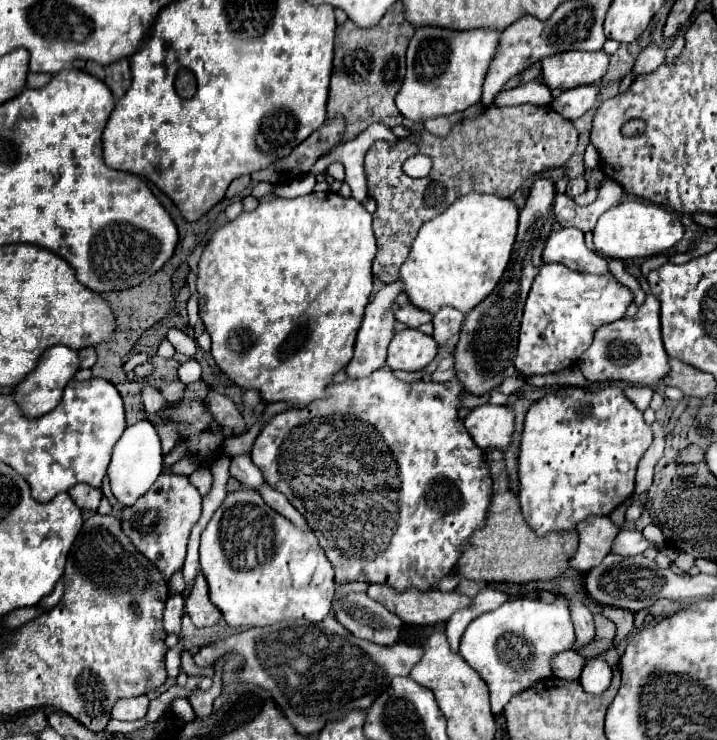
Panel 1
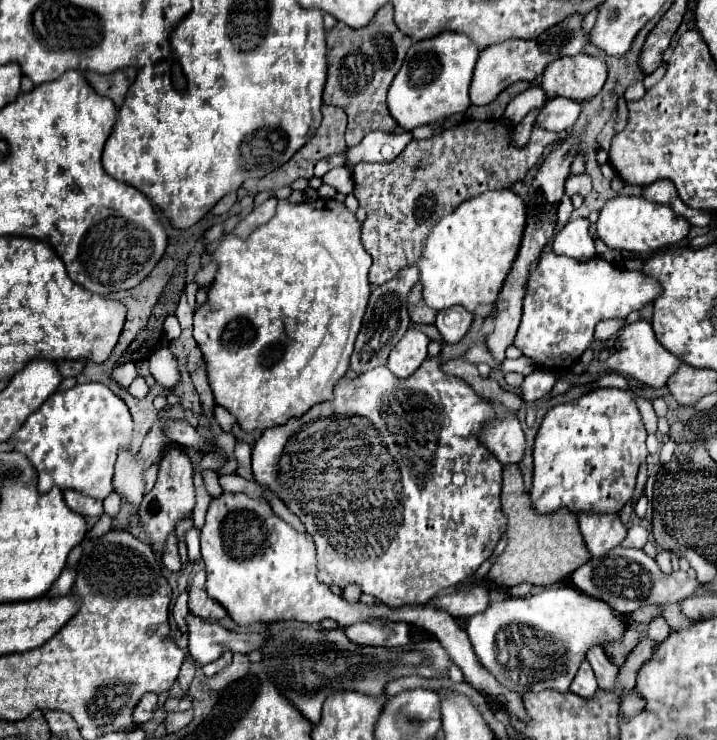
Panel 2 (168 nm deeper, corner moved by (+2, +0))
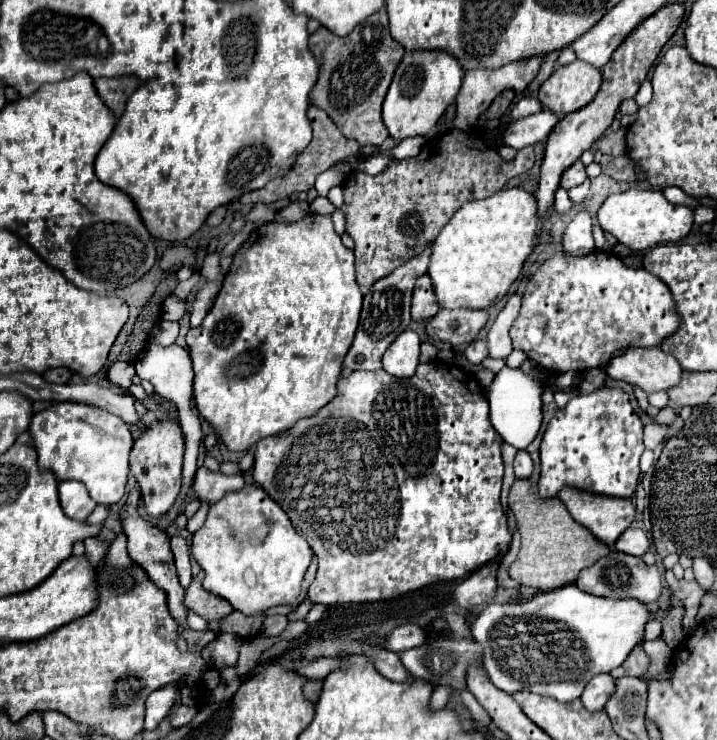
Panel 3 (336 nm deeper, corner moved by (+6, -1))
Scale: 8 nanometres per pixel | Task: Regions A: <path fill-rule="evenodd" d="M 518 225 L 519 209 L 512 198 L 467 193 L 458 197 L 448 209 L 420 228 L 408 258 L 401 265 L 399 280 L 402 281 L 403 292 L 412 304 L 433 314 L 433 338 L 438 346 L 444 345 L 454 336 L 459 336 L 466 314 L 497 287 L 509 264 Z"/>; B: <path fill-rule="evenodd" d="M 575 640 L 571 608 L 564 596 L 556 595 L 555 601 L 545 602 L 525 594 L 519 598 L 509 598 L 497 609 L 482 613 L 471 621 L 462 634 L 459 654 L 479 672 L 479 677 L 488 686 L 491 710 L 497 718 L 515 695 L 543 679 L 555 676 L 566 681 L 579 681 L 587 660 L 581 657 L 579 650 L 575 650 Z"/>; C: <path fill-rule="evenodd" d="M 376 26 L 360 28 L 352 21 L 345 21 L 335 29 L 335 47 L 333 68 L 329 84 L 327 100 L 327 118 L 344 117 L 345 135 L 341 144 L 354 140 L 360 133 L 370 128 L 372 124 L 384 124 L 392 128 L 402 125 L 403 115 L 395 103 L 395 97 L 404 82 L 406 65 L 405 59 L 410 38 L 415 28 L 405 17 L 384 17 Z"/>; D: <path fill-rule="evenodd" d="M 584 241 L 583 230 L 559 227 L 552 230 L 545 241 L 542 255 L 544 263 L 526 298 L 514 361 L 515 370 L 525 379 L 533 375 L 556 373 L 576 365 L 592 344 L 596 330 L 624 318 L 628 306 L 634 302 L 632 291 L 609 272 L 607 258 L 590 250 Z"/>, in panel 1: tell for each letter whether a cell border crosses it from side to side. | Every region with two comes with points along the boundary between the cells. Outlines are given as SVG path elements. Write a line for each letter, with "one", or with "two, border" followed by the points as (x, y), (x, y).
A: two, border (466, 313), (451, 306), (443, 306), (433, 314)
B: two, border (574, 648), (563, 650), (550, 661), (553, 675)
C: one
D: two, border (544, 263), (559, 262), (574, 270), (596, 274), (608, 272)

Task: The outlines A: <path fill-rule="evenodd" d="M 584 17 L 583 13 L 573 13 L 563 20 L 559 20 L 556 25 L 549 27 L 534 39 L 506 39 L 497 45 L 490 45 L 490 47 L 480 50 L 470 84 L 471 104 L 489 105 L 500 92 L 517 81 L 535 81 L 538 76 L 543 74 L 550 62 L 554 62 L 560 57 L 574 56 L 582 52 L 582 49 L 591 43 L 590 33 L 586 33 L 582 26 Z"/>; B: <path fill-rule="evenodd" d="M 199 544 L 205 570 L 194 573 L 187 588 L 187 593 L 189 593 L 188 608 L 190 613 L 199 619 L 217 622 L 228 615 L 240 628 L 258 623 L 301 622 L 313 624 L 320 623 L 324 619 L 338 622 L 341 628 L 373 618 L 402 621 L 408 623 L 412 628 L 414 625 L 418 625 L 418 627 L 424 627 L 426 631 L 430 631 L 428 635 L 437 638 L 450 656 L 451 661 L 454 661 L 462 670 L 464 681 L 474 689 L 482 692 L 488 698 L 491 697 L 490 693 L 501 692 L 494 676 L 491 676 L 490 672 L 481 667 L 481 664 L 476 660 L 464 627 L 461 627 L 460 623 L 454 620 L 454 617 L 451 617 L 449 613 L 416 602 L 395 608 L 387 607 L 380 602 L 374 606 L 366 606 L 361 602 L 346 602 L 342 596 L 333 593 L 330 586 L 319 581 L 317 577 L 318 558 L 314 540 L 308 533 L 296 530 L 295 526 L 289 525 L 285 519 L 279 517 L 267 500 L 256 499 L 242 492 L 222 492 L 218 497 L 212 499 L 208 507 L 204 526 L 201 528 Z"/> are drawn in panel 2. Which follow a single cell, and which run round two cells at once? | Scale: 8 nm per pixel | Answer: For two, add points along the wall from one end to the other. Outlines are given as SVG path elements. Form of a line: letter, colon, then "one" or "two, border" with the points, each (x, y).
A: one
B: two, border (205, 570), (205, 591), (228, 614)

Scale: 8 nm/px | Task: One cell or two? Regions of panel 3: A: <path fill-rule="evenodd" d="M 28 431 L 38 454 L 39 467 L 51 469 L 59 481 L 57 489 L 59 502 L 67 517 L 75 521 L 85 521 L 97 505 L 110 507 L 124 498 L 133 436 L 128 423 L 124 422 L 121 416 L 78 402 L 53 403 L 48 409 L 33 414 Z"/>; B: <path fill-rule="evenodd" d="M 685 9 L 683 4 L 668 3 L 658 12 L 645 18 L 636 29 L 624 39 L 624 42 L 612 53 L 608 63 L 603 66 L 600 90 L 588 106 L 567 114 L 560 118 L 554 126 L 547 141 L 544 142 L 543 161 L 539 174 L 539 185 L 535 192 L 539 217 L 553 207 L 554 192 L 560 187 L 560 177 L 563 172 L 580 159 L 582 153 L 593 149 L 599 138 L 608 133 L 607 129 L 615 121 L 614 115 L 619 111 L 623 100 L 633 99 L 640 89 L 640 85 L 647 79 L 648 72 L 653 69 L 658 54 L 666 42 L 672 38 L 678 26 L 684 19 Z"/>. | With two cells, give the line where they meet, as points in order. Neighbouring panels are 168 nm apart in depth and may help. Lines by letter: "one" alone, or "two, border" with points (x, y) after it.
A: two, border (59, 481), (76, 479), (86, 488), (90, 497), (97, 504)
B: one

